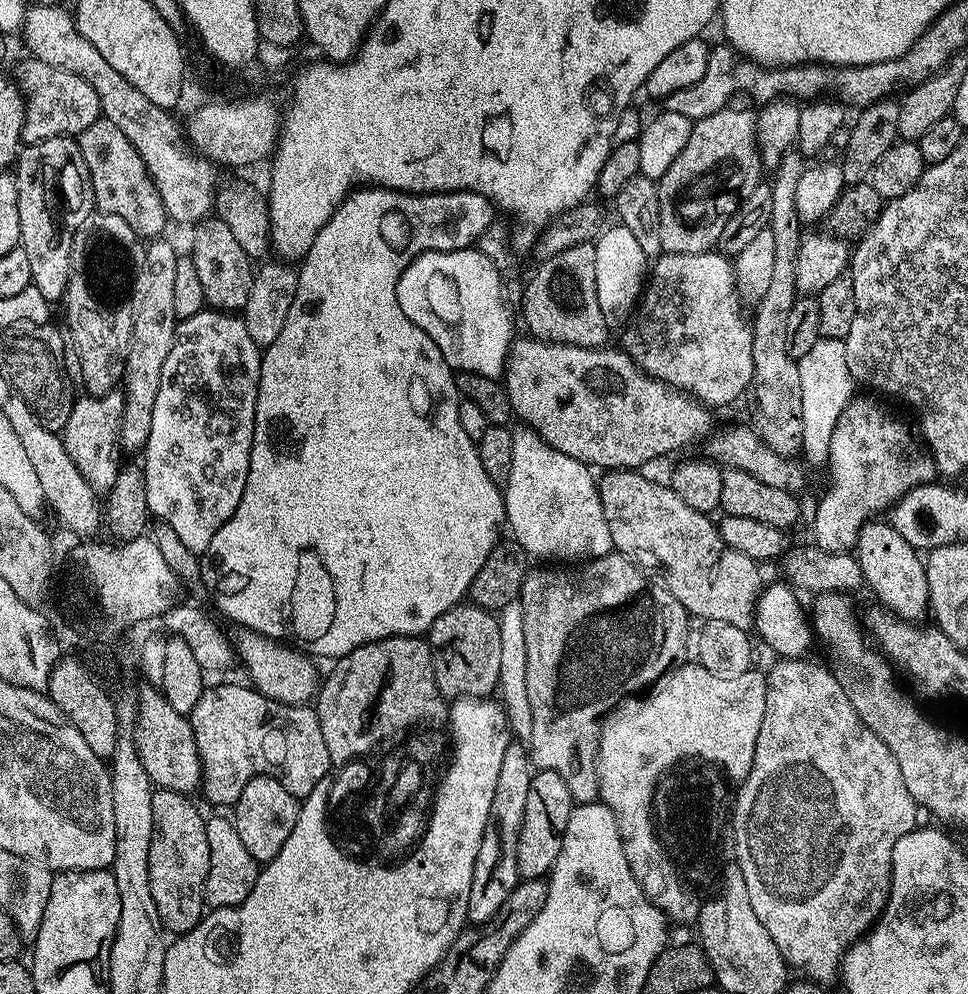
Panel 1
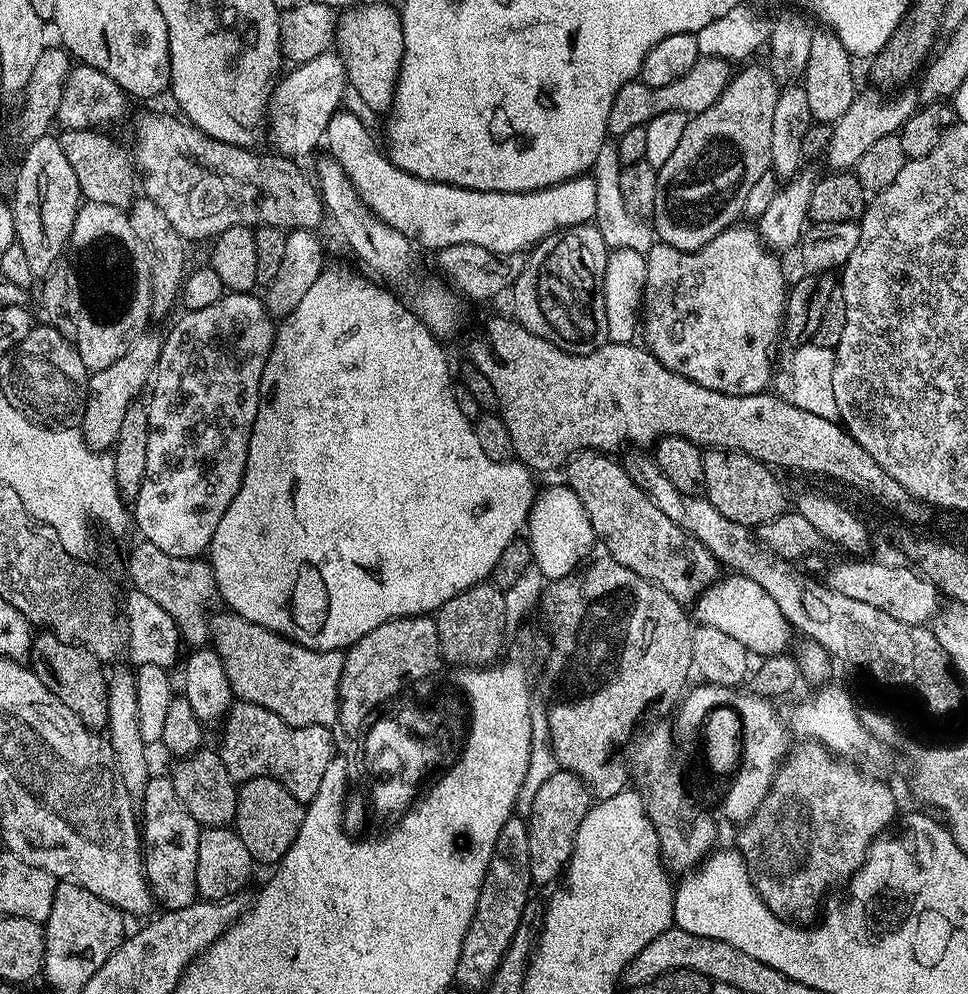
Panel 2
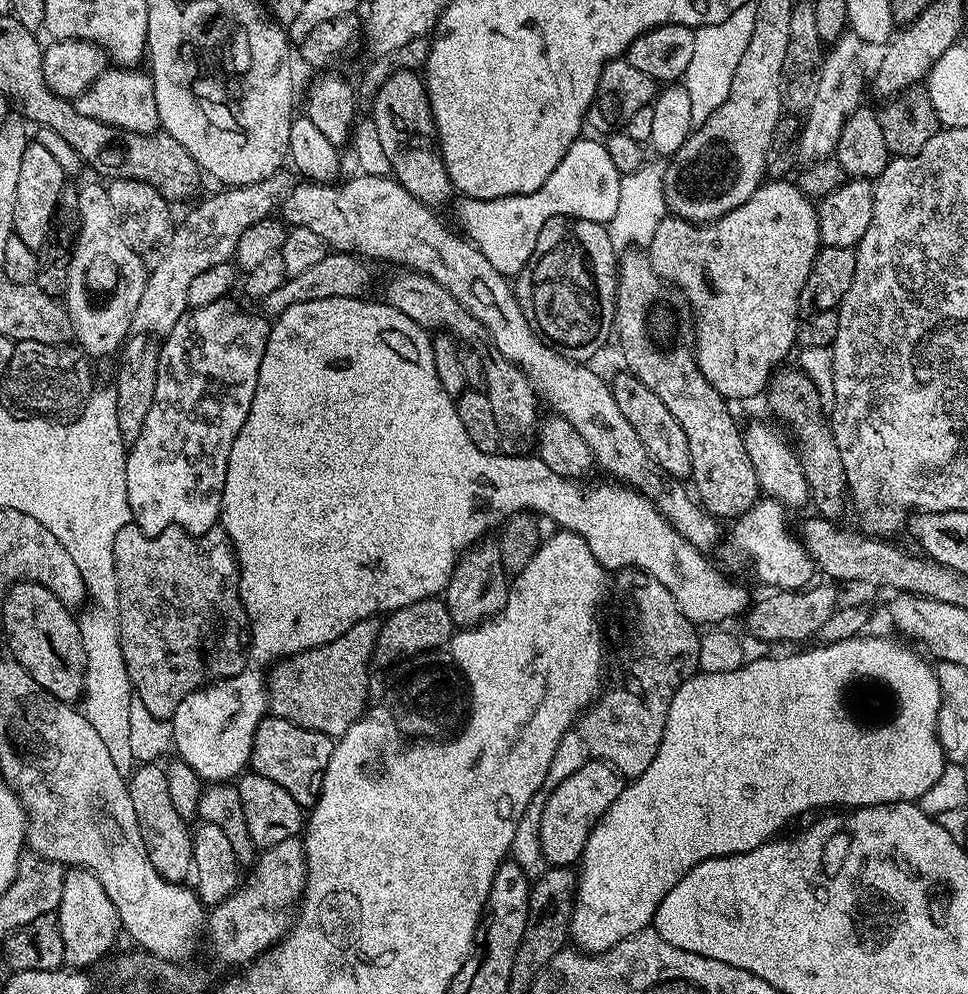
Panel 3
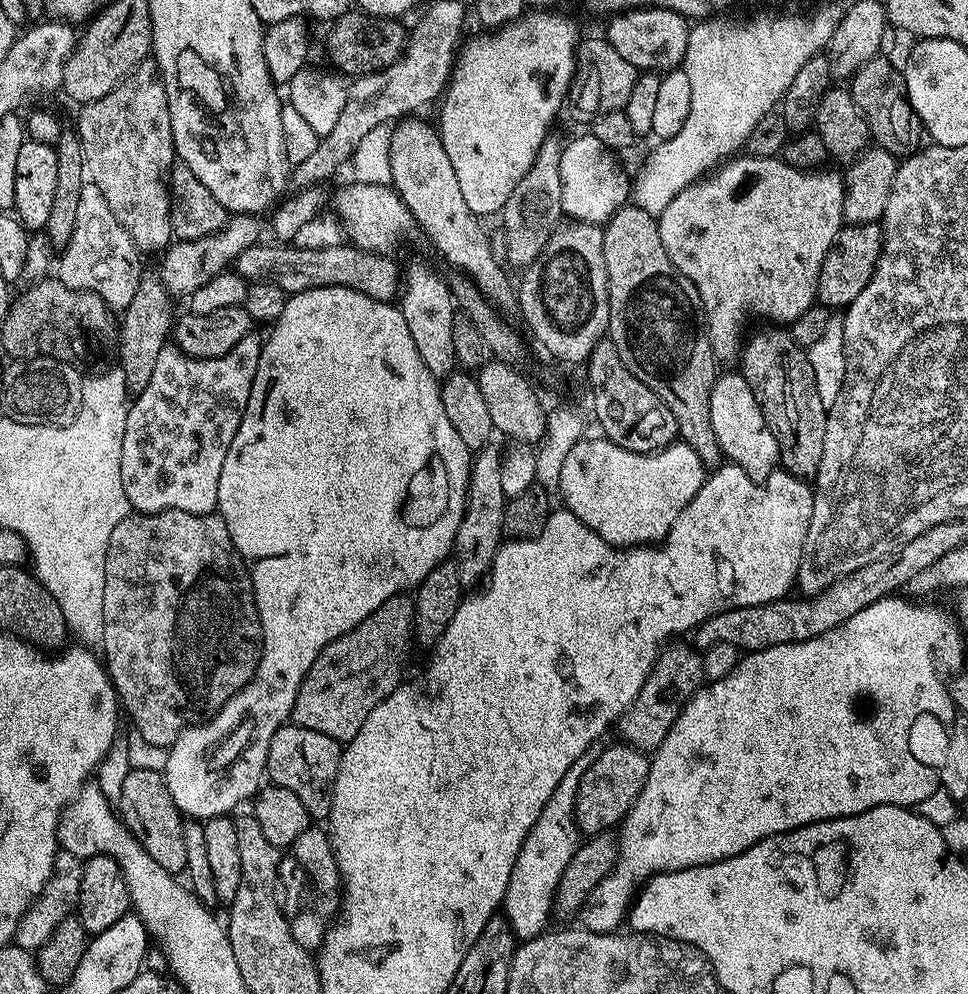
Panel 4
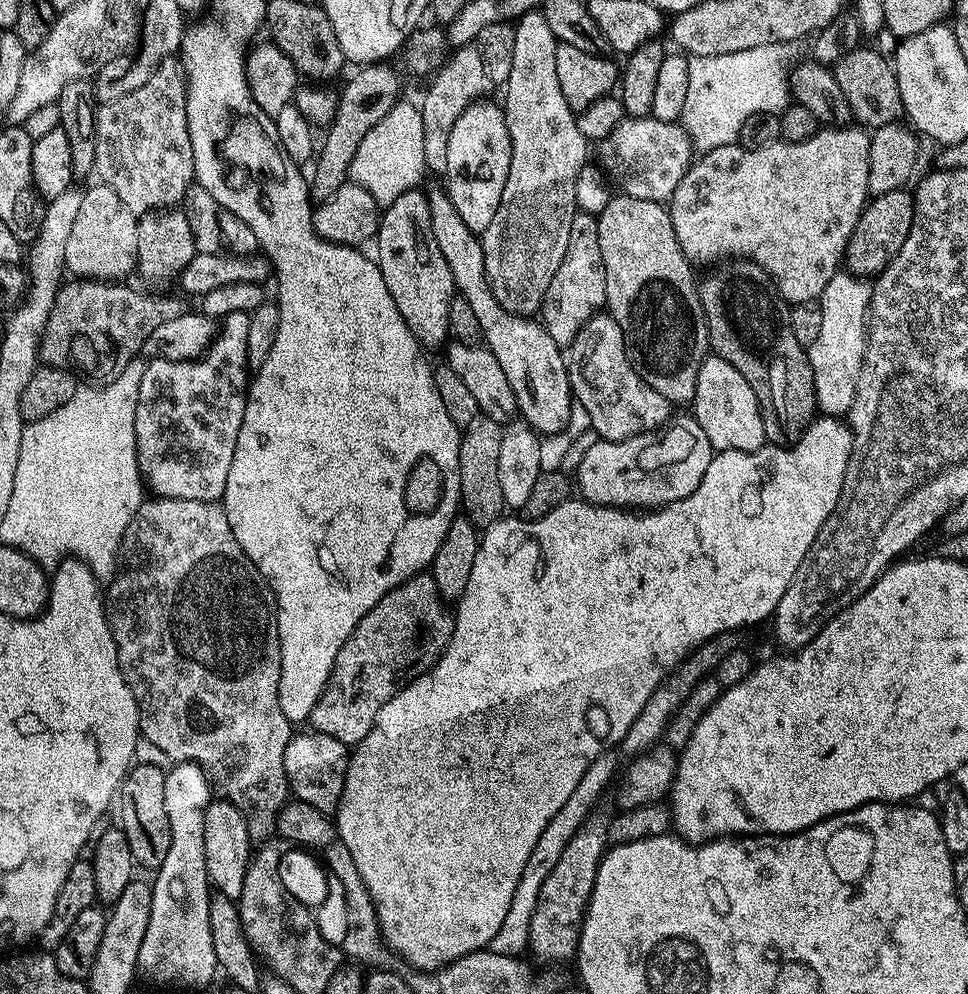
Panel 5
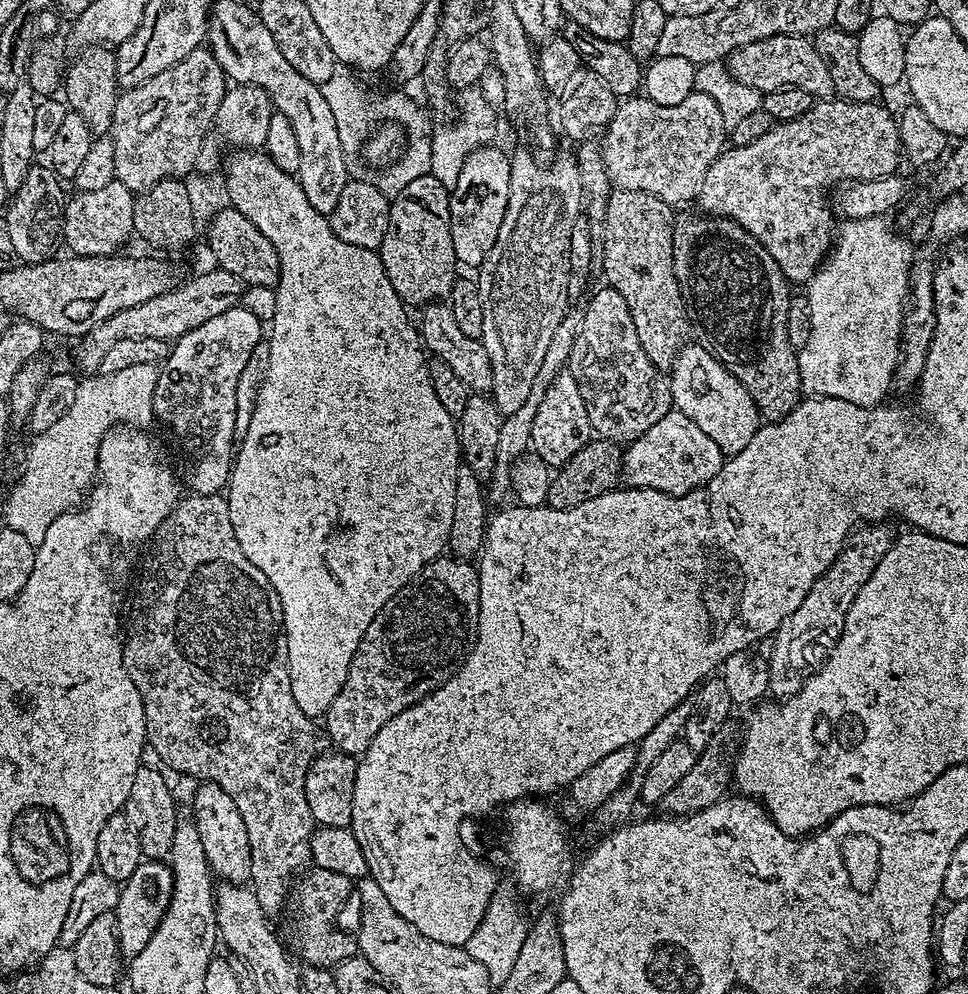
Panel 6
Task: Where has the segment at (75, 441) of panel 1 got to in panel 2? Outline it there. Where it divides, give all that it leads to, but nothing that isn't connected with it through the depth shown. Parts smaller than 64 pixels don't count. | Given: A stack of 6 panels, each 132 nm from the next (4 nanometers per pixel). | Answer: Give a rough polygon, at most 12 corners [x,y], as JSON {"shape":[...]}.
{"shape":[[145,330],[91,373],[82,431],[97,450],[149,387],[162,340]]}

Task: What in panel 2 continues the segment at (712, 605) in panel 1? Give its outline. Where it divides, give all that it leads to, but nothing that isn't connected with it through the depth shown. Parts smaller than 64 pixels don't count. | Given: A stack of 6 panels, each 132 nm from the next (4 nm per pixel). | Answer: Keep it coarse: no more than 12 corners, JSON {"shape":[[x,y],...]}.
{"shape":[[603,452],[566,483],[611,559],[691,605],[722,566]]}

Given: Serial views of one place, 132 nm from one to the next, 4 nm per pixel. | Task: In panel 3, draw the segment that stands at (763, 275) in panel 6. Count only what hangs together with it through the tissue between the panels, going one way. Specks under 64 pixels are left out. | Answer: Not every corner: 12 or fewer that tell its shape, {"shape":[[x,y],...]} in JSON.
{"shape":[[781,366],[768,408],[800,439],[811,507],[846,512],[832,425],[810,378]]}

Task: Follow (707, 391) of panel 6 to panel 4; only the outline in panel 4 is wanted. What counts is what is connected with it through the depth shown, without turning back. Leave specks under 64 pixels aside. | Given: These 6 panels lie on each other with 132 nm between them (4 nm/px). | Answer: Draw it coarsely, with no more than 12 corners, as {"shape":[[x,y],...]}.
{"shape":[[739,371],[717,375],[710,426],[723,459],[763,482],[774,438]]}

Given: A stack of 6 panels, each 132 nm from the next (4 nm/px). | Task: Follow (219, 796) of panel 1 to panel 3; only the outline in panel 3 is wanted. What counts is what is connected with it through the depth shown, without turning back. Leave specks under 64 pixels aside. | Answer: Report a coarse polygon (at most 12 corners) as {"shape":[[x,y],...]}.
{"shape":[[268,714],[250,768],[310,810],[333,737]]}

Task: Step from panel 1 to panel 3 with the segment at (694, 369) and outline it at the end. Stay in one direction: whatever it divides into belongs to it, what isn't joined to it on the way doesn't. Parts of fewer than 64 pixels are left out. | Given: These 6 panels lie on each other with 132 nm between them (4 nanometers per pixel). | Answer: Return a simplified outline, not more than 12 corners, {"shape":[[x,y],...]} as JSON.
{"shape":[[768,180],[646,249],[729,402],[798,344],[816,204]]}

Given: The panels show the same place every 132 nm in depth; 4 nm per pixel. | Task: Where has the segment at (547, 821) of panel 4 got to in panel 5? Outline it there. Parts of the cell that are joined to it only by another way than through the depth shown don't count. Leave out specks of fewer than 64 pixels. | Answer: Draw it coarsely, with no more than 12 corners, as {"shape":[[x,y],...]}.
{"shape":[[601,752],[550,818],[490,950],[519,957],[542,882],[616,772]]}

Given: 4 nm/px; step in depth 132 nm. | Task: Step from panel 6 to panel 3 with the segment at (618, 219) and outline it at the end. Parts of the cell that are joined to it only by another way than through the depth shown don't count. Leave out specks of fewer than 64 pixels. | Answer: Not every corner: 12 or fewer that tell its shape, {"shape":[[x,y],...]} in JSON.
{"shape":[[643,251],[619,257],[627,371],[690,445],[717,518],[761,499],[741,425],[696,361],[694,309]]}

